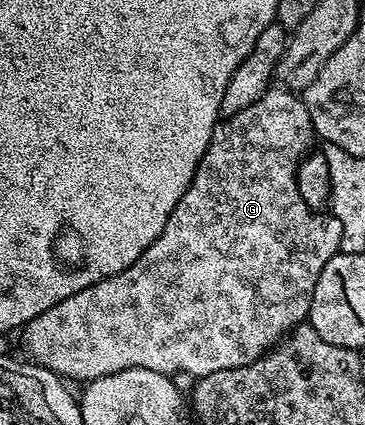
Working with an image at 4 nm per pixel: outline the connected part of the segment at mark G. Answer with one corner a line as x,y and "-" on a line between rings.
289,89
266,91
264,97
256,101
256,105
248,105
248,109
240,109
240,113
219,122
212,133
212,141
208,141
208,149
192,177
192,185
184,193
184,197
180,197
176,209
172,209
168,225
164,225
164,233
160,233
160,237
156,237
156,241
152,241
152,245
148,245
142,256
132,265
128,265
128,269
96,285
88,285
88,289
80,289
80,293
72,293
72,297
52,305
52,309
40,313
40,317
32,317
32,321
28,321
20,331
22,347
26,350
25,358
31,363
37,363
39,367
46,367
63,380
89,381
120,373
124,369
152,369
156,373
169,376
183,371
201,377
208,373
220,373
220,369
240,369
266,354
278,340
285,339
292,328
309,316
316,281
320,281
324,265
328,265
328,261
332,261
332,257
339,254
340,221
336,221
332,213
315,213
311,207
304,205
303,199
300,198
300,189
296,189
296,173
300,161
310,154
315,143
312,117
306,104

